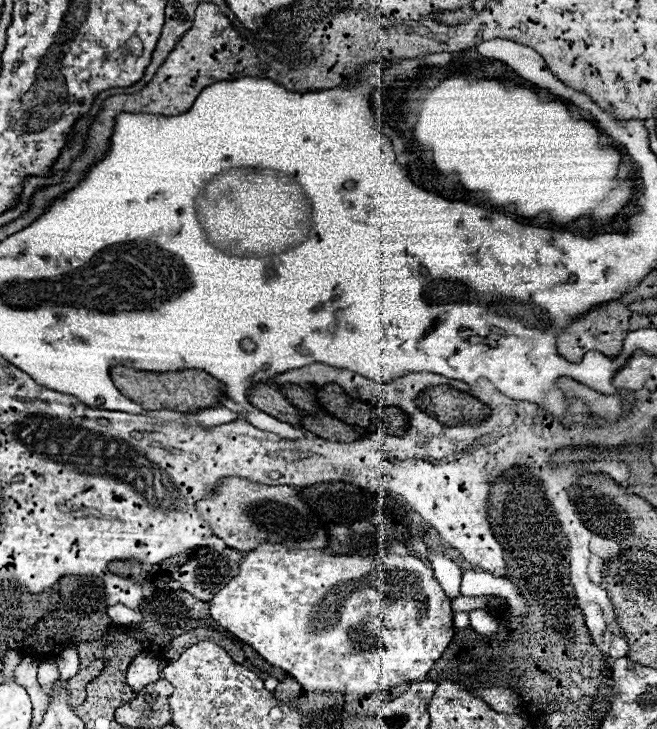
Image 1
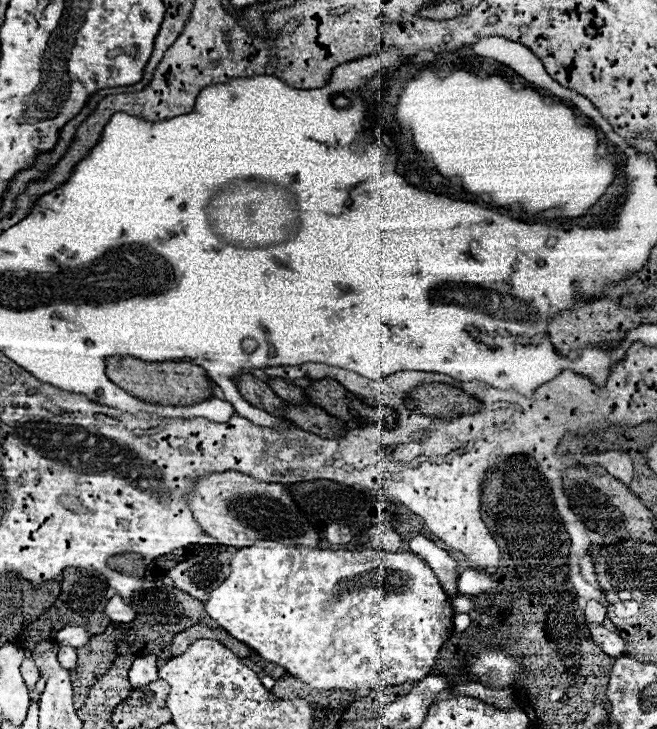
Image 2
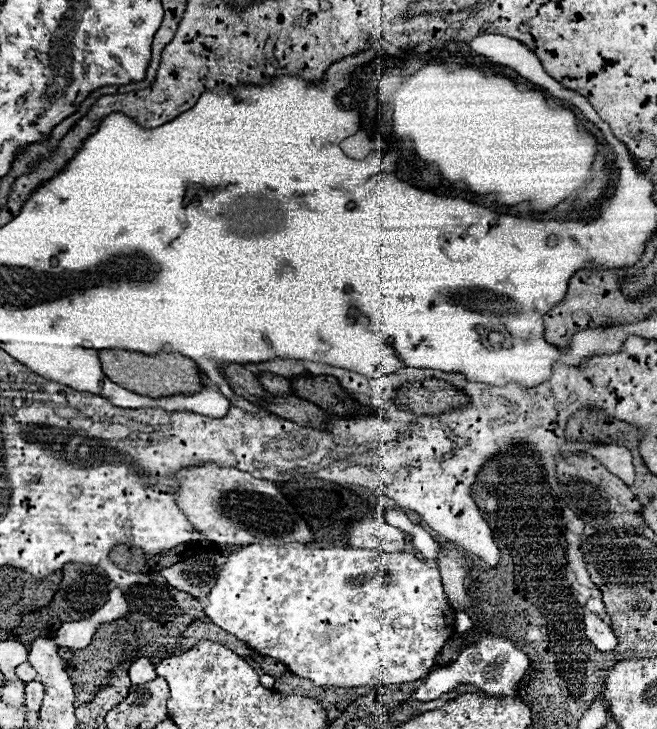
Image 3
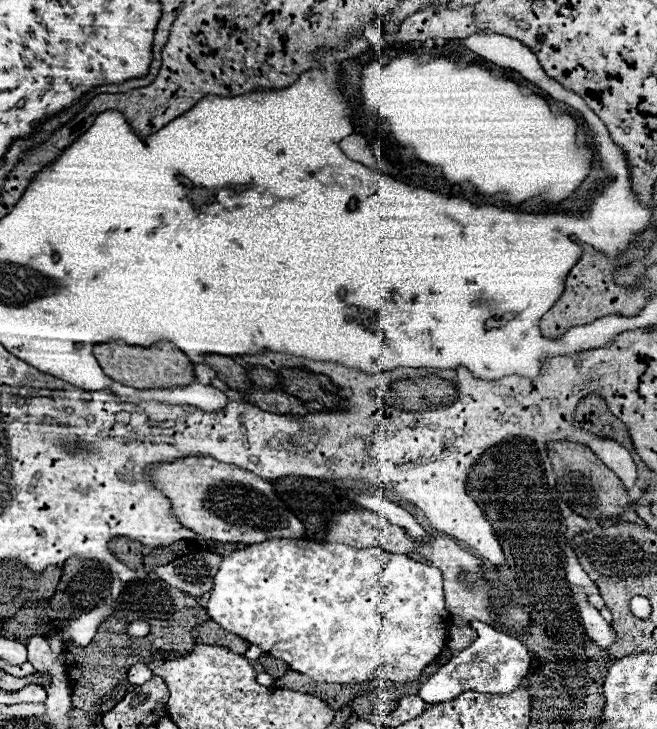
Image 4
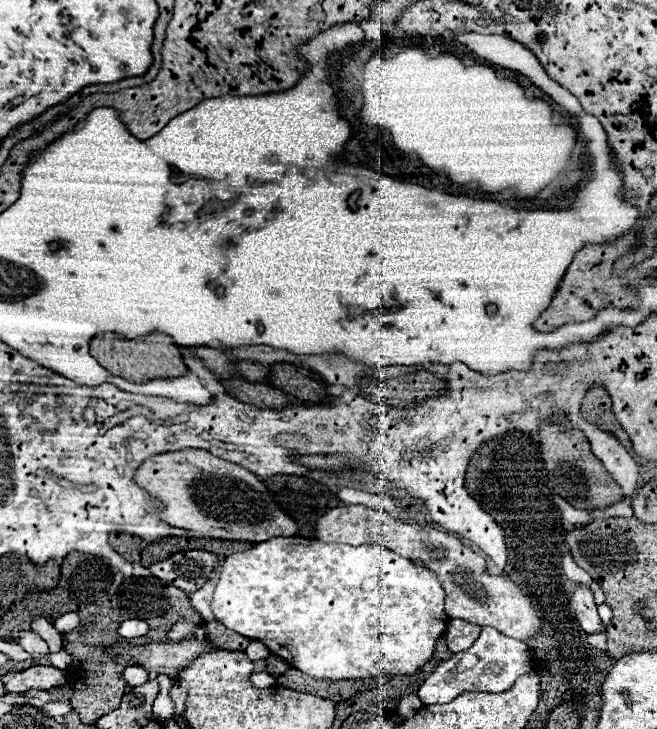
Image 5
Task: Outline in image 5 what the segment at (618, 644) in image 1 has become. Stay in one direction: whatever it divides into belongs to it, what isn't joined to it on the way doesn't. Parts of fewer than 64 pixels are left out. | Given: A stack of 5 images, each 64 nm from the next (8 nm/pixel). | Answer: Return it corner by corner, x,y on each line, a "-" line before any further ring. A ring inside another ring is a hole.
586,586
576,588
576,592
572,594
572,600
570,600
570,610
578,618
584,632
588,632
588,634
606,632
606,626
602,624
598,612
596,612
596,604
594,604
590,588
586,588

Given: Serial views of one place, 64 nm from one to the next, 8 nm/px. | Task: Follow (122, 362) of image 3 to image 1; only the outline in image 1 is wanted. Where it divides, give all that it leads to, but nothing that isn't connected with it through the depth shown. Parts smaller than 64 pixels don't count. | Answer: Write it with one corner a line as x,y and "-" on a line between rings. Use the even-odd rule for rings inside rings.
114,366
110,376
116,388
130,400
142,404
144,410
176,410
176,412
198,412
220,404
220,396
226,394
226,386
200,370
184,370
176,374
146,374
130,366

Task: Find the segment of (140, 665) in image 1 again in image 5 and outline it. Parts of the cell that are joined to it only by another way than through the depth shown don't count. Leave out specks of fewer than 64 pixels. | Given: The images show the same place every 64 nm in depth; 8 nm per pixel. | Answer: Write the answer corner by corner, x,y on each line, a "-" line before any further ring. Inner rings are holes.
126,666
124,680
128,682
128,686
140,686
140,684
148,682
148,672
142,666

